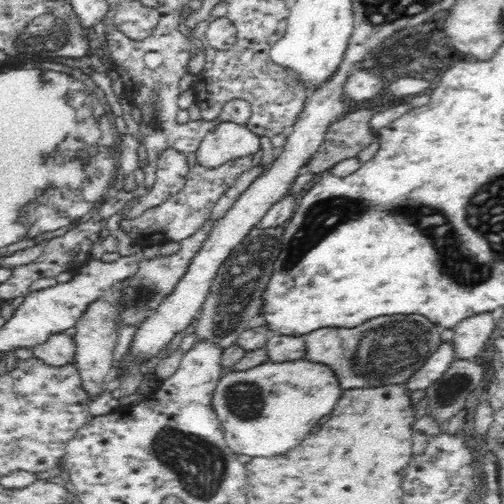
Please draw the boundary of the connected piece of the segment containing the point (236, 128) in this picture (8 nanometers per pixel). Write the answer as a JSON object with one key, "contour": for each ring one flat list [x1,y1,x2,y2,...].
{"contour":[[221,122,205,134,196,158,206,168,218,168,234,158,252,156,260,148,260,137,247,126]]}

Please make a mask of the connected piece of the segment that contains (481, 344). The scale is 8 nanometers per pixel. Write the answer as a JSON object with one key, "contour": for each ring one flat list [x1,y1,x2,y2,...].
{"contour":[[492,312,474,314,470,318,464,318,456,328,451,339,456,359,469,360,481,355,486,347,486,342,494,330,496,321,492,318]]}

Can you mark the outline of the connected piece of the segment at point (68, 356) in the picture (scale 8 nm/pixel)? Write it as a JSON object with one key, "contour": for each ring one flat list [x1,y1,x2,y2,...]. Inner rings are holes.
{"contour":[[58,332,52,334,44,344,32,347,36,358,54,367,73,364,75,362,76,345,73,338]]}

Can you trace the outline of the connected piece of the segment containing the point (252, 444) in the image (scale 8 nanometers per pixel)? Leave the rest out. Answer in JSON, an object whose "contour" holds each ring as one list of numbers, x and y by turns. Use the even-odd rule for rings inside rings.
{"contour":[[304,358,284,362,267,361,245,371,225,371,212,394,211,404,222,427,227,446,236,454,271,458,284,455,298,446,318,420,330,414,343,390,332,369]]}

